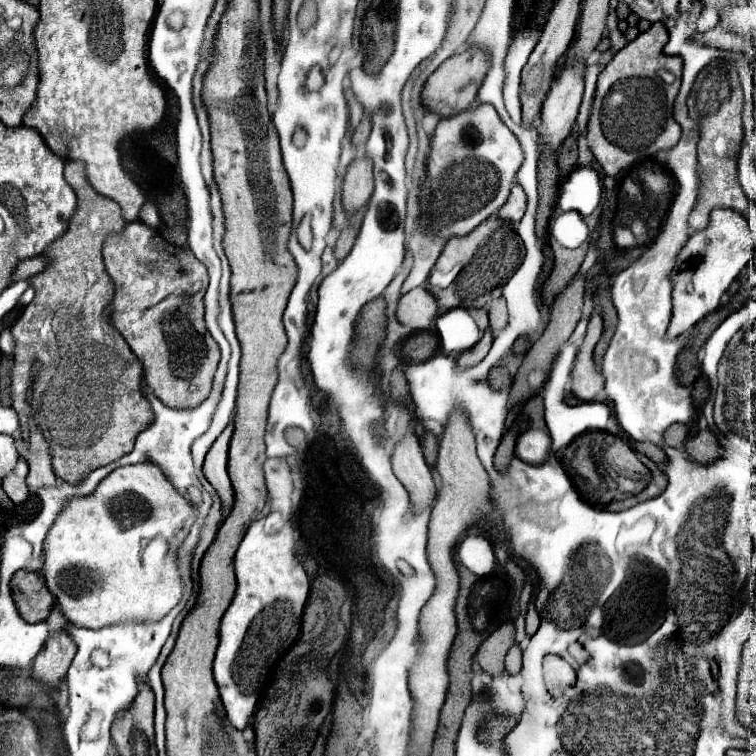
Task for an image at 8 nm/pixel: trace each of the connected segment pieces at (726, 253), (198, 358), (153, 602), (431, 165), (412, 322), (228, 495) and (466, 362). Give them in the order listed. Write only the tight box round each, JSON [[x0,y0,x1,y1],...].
[[667,209,755,337],[103,221,221,409],[43,463,199,629],[421,103,523,239],[397,285,439,331],[203,421,233,509],[457,329,493,367]]

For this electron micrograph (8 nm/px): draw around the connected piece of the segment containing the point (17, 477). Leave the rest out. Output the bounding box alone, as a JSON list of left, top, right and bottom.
[3,457,29,503]

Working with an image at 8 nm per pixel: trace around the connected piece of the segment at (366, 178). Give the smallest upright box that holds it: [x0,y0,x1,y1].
[343,155,373,213]

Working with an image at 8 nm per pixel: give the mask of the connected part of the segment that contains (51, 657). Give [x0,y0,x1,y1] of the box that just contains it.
[33,629,77,689]

